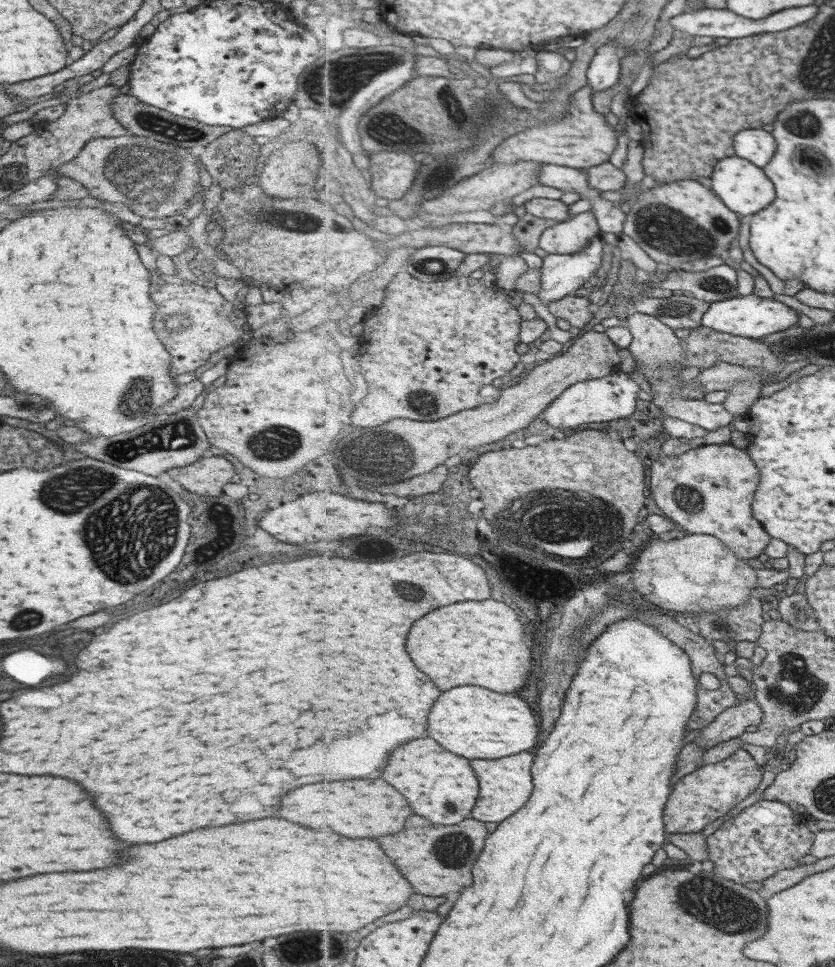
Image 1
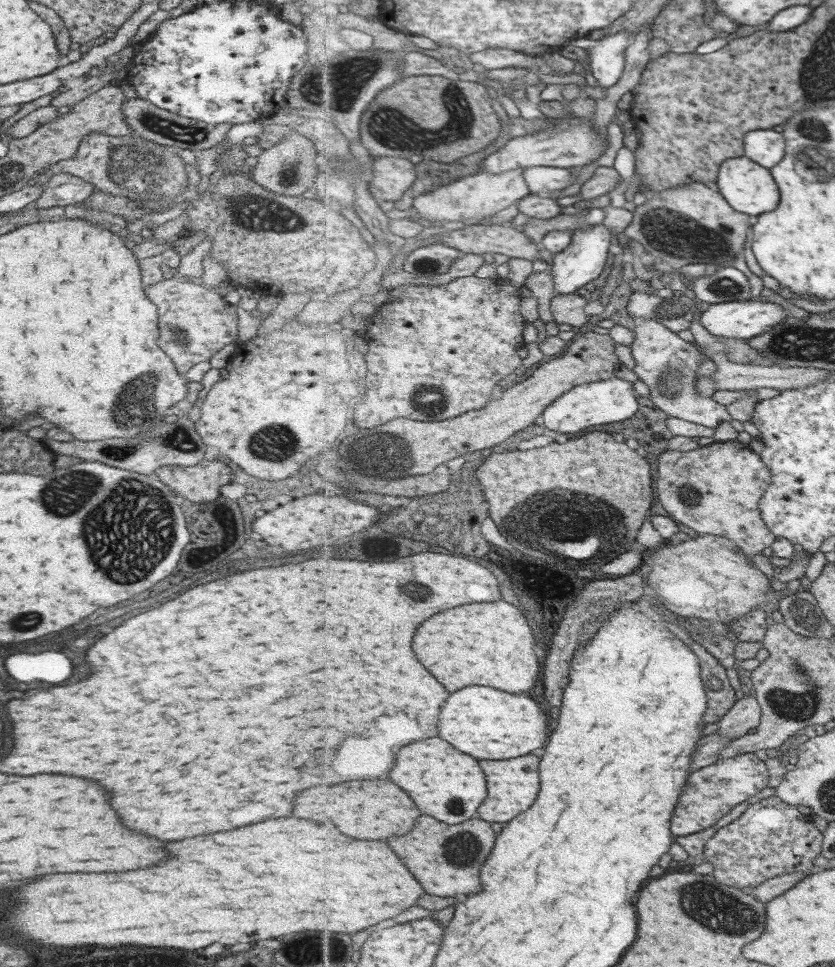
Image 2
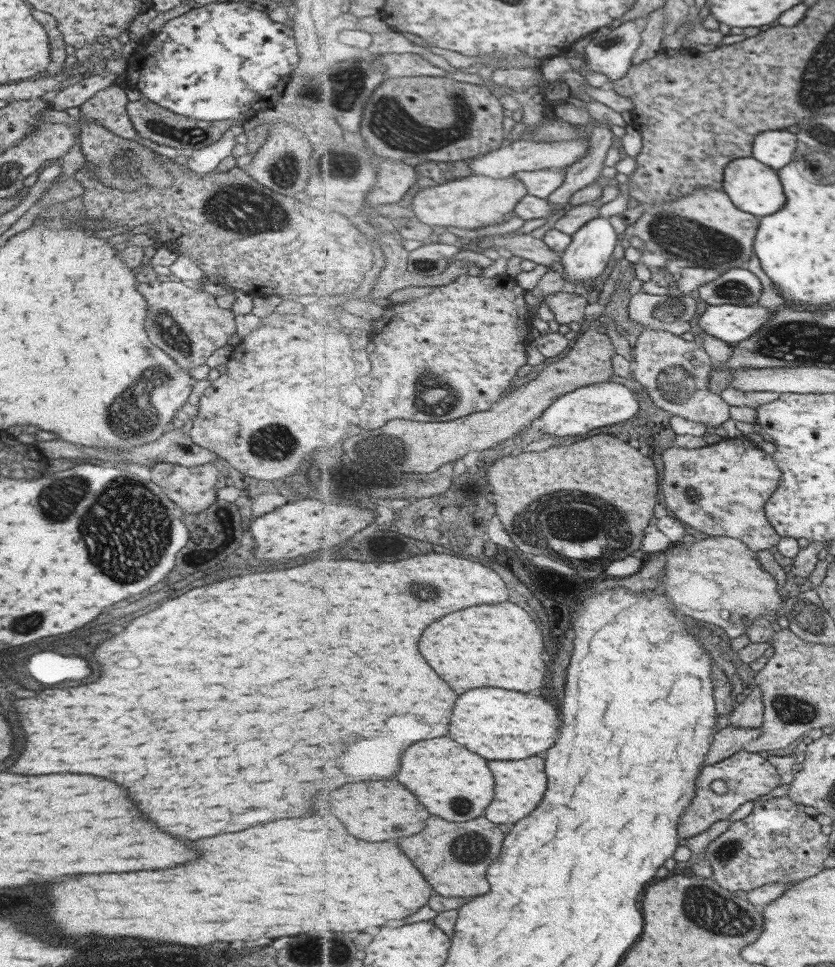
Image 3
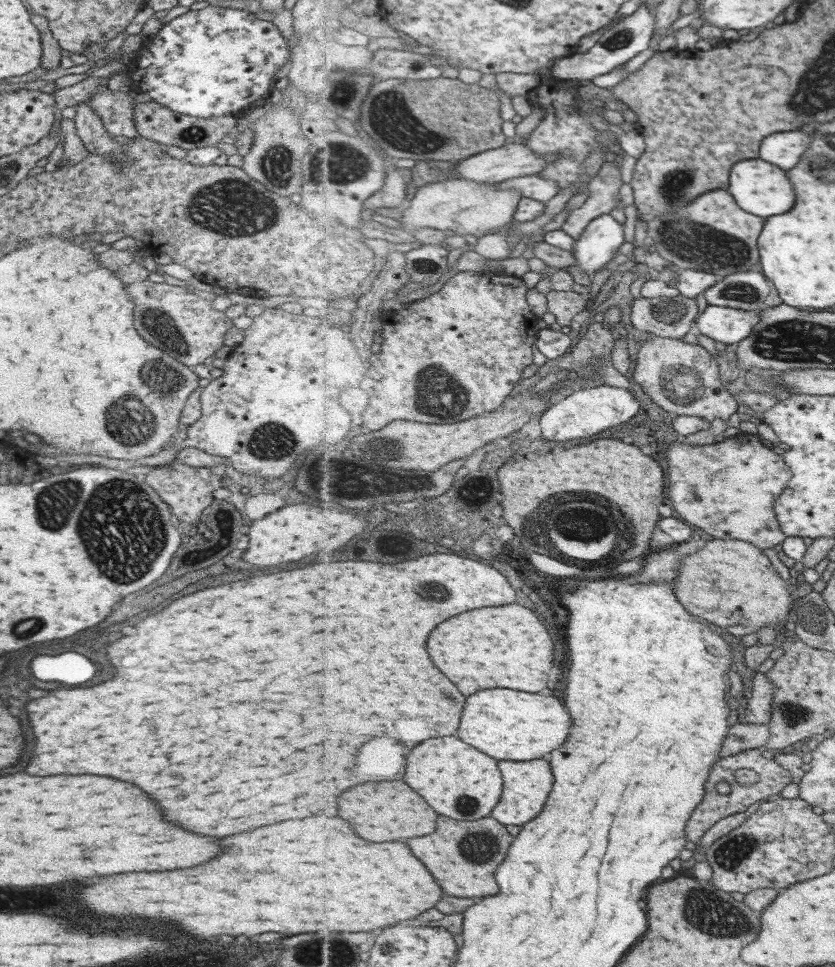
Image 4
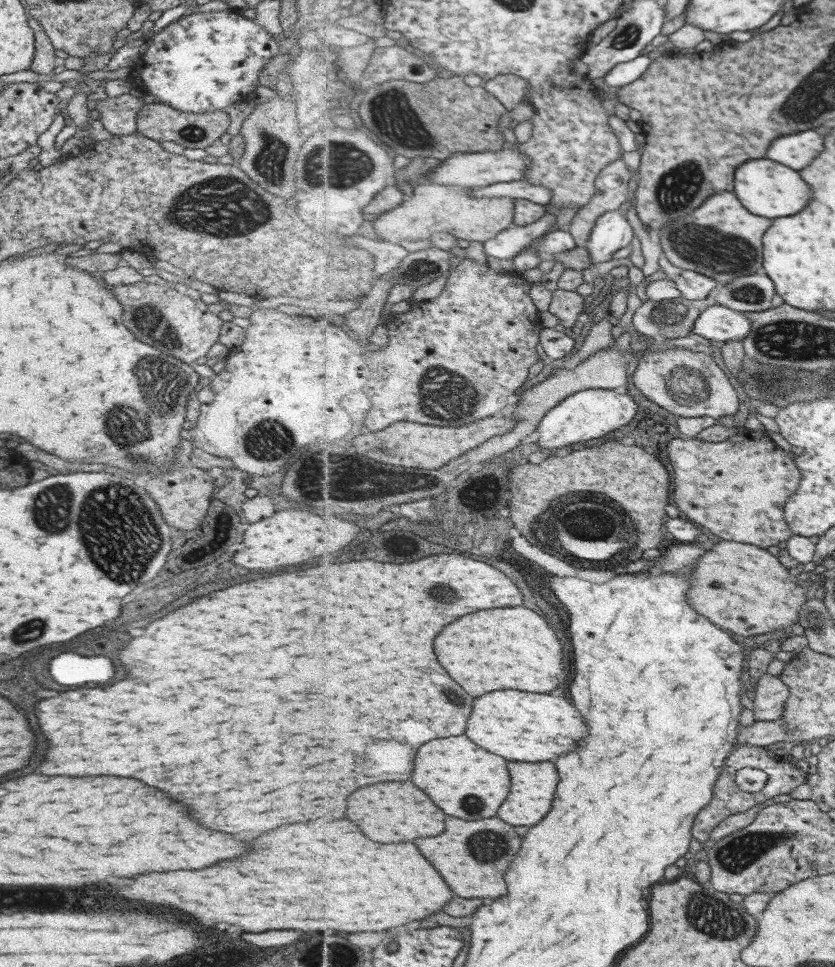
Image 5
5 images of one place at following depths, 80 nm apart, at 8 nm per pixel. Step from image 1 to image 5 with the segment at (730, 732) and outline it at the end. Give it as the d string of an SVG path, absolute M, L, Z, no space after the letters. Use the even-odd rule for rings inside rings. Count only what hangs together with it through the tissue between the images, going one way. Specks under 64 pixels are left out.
M767 673L758 679L755 695L752 701L755 720L779 721L783 717L785 703L791 697L791 688L781 680L781 677Z

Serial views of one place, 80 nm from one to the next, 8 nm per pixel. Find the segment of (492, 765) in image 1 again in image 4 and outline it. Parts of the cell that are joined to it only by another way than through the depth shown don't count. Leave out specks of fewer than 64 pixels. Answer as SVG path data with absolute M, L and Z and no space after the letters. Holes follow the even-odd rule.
M505 760L499 766L501 766L501 772L505 776L505 796L500 799L500 803L493 809L492 817L507 826L523 826L523 824L531 823L533 818L537 818L543 812L547 798L553 790L555 776L553 776L551 764L547 760L529 760L525 764Z

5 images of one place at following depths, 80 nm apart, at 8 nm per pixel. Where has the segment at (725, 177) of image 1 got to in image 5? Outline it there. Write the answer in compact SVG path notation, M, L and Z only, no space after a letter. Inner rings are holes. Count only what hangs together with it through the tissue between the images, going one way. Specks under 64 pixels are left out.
M767 157L759 160L748 160L736 170L735 194L749 212L773 220L793 217L795 214L805 211L814 198L810 184L804 179L800 171Z

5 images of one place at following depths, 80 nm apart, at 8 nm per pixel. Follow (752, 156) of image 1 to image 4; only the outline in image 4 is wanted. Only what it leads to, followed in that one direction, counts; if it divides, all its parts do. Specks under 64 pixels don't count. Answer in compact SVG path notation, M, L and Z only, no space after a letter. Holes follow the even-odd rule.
M775 132L763 139L760 158L789 171L801 162L812 142L807 132Z

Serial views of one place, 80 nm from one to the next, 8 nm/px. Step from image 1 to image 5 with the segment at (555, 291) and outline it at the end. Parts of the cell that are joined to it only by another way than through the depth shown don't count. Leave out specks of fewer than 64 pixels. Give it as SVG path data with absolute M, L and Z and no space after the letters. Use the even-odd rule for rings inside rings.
M615 210L600 216L585 248L589 250L598 269L602 262L613 260L613 254L617 250L630 248L631 240L635 237L635 230L629 224L627 216L623 215L623 210Z

